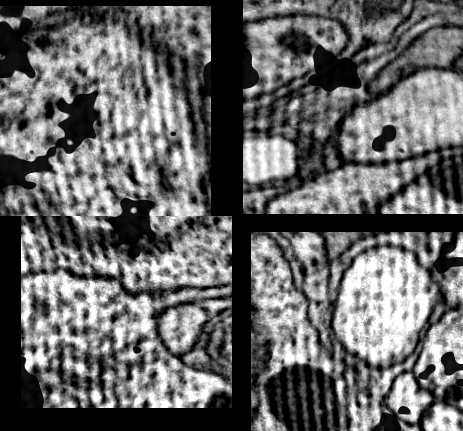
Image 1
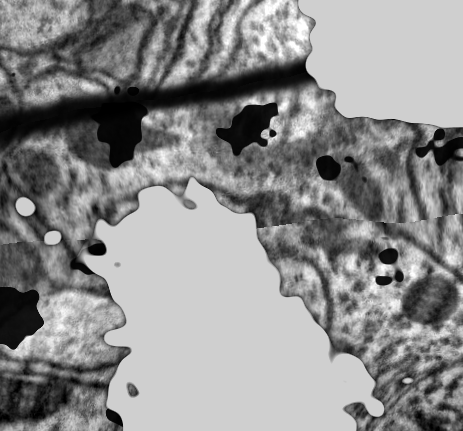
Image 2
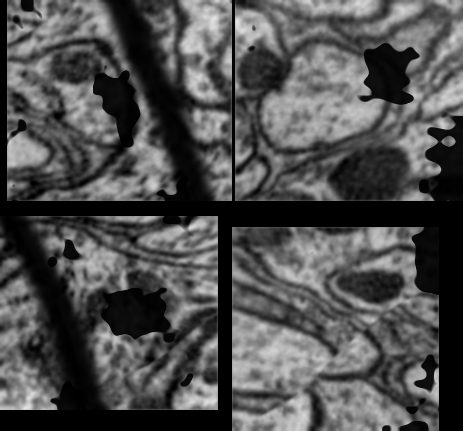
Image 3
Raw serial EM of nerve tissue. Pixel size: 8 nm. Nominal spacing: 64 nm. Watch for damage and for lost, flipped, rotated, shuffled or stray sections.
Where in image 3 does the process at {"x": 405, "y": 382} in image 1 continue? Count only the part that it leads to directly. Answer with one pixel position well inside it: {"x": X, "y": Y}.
{"x": 240, "y": 185}

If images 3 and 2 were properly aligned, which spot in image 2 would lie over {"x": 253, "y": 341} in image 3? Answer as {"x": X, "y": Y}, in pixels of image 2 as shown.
{"x": 99, "y": 318}

